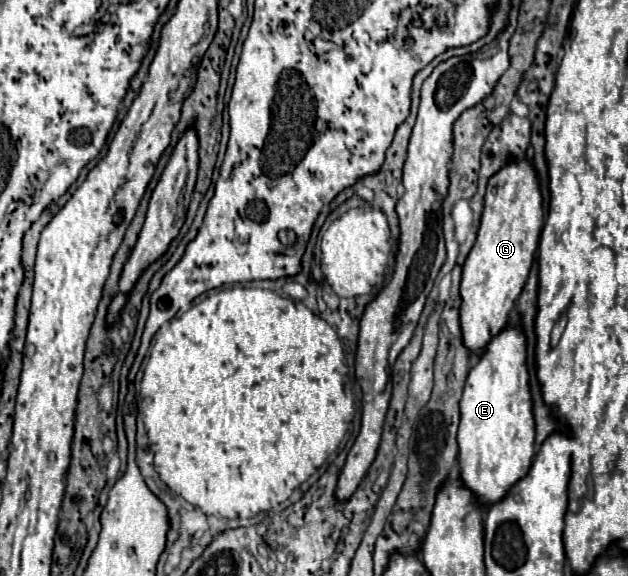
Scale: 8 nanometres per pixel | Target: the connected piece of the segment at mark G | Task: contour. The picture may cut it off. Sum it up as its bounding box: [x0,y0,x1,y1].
[460,160,544,356]

